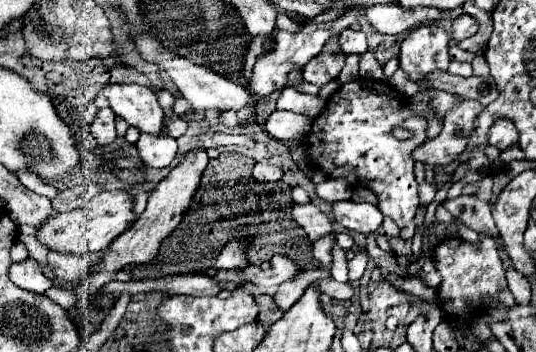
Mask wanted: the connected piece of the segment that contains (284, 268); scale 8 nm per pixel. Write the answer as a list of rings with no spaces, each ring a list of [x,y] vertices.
[[[275,255],[273,259],[271,259],[271,267],[267,269],[267,271],[261,271],[257,277],[255,277],[255,285],[259,285],[259,287],[265,287],[265,289],[269,289],[269,287],[275,287],[275,285],[279,285],[279,283],[283,283],[283,281],[289,281],[289,279],[295,279],[299,275],[299,267],[291,261],[291,259],[287,259],[287,257],[283,257],[283,255]]]

